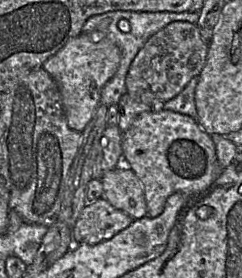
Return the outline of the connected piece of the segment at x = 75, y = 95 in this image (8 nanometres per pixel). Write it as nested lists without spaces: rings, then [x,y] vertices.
[[[80,33],[42,65],[59,88],[68,126],[80,133],[100,104],[103,86],[114,76],[121,60],[119,48],[103,33]]]

